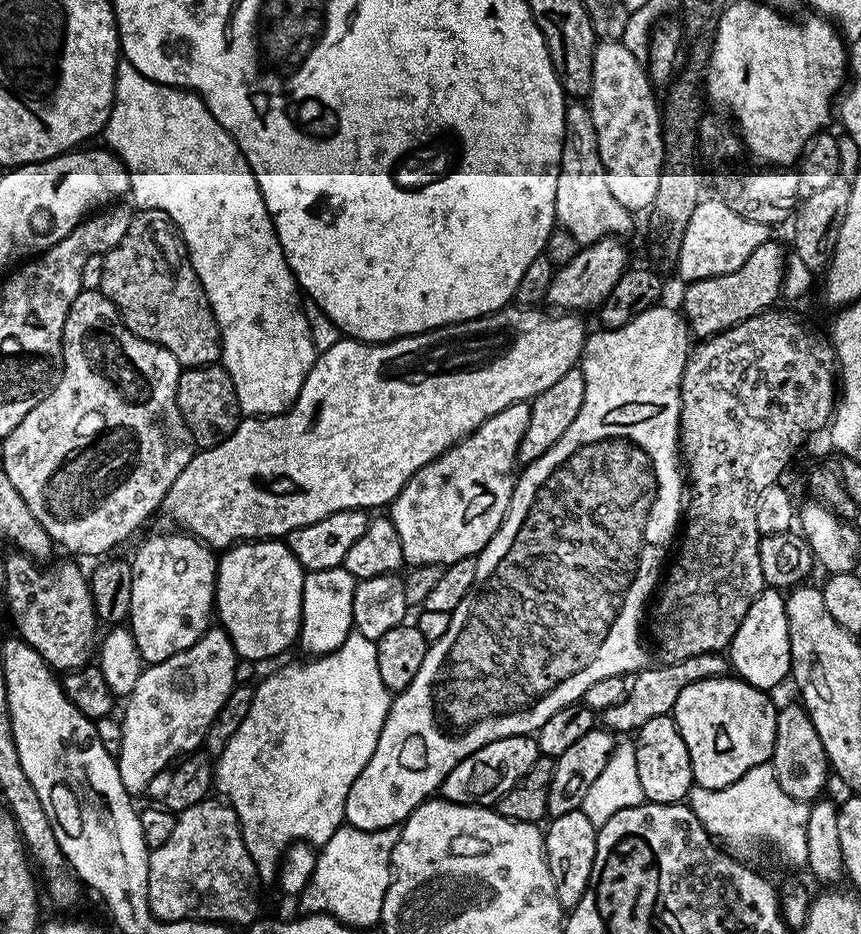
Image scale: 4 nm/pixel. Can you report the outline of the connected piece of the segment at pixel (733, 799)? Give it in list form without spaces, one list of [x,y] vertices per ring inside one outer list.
[[[771,762],[746,770],[738,782],[725,788],[693,787],[686,800],[709,836],[729,840],[732,844],[760,844],[765,840],[790,863],[807,865],[806,818],[809,805],[803,800],[790,798],[790,794],[778,786],[778,774],[774,774]]]

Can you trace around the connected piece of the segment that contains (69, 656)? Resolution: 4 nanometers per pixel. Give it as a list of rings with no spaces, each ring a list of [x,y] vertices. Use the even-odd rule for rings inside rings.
[[[13,551],[11,555],[2,560],[6,570],[2,592],[8,599],[8,616],[16,627],[15,635],[38,650],[57,673],[67,674],[85,667],[98,644],[98,621],[86,572],[72,558],[57,559],[45,566],[23,552]]]

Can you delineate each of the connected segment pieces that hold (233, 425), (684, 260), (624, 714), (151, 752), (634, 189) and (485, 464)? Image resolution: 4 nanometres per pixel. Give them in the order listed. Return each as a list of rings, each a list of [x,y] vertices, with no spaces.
[[[220,362],[197,368],[184,368],[178,378],[176,401],[192,440],[200,450],[218,446],[223,440],[230,438],[230,434],[234,434],[242,419],[236,387]]]
[[[713,198],[713,200],[701,199],[699,206],[694,210],[694,215],[691,216],[690,222],[686,226],[686,234],[682,238],[678,261],[680,276],[684,279],[684,282],[691,282],[714,278],[718,274],[730,274],[734,270],[738,270],[738,266],[742,266],[742,262],[746,262],[746,258],[750,258],[750,254],[754,254],[754,250],[758,250],[758,246],[762,246],[769,239],[769,225],[750,222],[746,218],[734,214],[734,210],[730,210],[730,206],[726,206],[723,200],[719,198]]]
[[[724,652],[710,654],[694,654],[694,658],[682,658],[677,664],[657,663],[657,668],[645,666],[631,677],[628,692],[614,706],[610,706],[602,714],[603,727],[613,734],[620,732],[635,733],[650,718],[667,716],[673,711],[678,702],[678,694],[686,690],[686,686],[694,686],[694,682],[702,682],[710,678],[727,676],[730,672],[730,660]]]
[[[212,626],[185,652],[174,654],[174,658],[166,658],[166,662],[149,664],[143,669],[133,692],[123,701],[122,750],[116,757],[122,786],[126,788],[129,796],[136,798],[139,797],[139,792],[140,795],[147,793],[150,782],[157,774],[165,771],[177,758],[195,753],[203,745],[205,730],[210,726],[210,722],[214,722],[218,710],[222,710],[222,702],[226,702],[233,688],[237,687],[235,680],[237,659],[228,633],[223,627]]]
[[[600,40],[596,48],[593,50],[593,84],[590,95],[587,97],[587,104],[591,110],[591,117],[594,120],[595,134],[598,138],[599,158],[602,159],[602,166],[606,171],[606,182],[609,183],[610,194],[613,194],[622,206],[626,207],[628,212],[639,214],[640,211],[651,209],[654,202],[654,194],[658,194],[658,178],[660,172],[664,168],[664,130],[662,127],[662,108],[658,103],[658,96],[655,96],[655,87],[649,79],[647,69],[640,60],[627,48],[627,43],[618,40]]]
[[[527,403],[506,406],[506,410],[482,422],[482,426],[473,430],[465,440],[457,442],[434,462],[422,466],[422,470],[418,470],[418,474],[414,474],[410,482],[406,482],[406,486],[390,505],[390,519],[398,530],[398,538],[402,538],[405,565],[447,566],[460,559],[479,556],[490,538],[500,529],[500,524],[508,513],[514,483],[512,468],[517,467],[518,442],[522,442],[522,434],[526,434],[526,425],[529,422],[530,410]]]

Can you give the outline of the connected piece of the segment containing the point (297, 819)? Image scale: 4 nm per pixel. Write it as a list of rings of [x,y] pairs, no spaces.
[[[354,630],[346,638],[346,642],[342,642],[342,646],[338,646],[338,650],[327,652],[324,656],[304,658],[301,664],[288,664],[285,668],[278,669],[273,676],[266,677],[261,684],[257,683],[254,702],[250,706],[250,714],[246,714],[246,718],[242,718],[242,726],[238,726],[234,738],[230,738],[226,750],[222,750],[222,754],[215,761],[215,787],[218,792],[220,788],[219,795],[232,805],[237,818],[240,819],[240,829],[242,830],[242,838],[246,842],[246,850],[254,862],[261,881],[268,882],[268,880],[275,881],[277,879],[278,873],[281,871],[281,869],[279,870],[280,855],[291,844],[305,840],[306,843],[313,844],[313,846],[322,845],[345,823],[346,794],[350,794],[350,786],[354,786],[354,778],[358,778],[358,774],[362,774],[366,762],[370,762],[370,754],[374,754],[374,750],[378,746],[378,734],[382,734],[386,714],[392,705],[392,696],[388,688],[383,685],[379,673],[376,643],[377,641],[366,638],[361,632]]]

